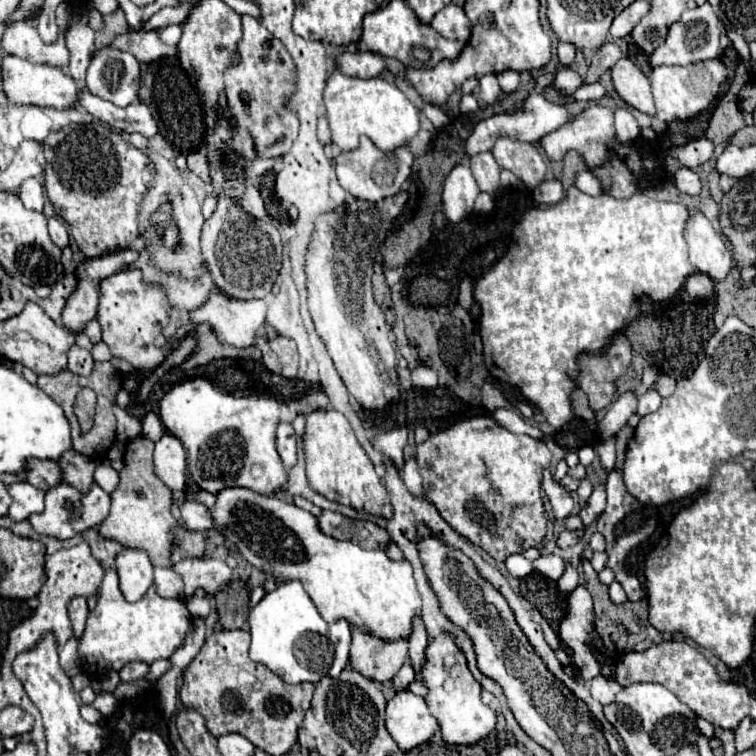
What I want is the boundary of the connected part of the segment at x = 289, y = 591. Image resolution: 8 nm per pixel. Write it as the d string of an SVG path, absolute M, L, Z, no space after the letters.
M298 580L282 582L276 590L264 594L264 598L250 608L250 658L264 664L284 682L318 682L324 676L338 678L348 664L350 650L350 626L346 620L328 624L316 610L310 596L304 592Z

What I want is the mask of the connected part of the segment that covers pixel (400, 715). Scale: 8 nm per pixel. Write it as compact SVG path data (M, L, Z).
M396 692L386 704L386 730L402 752L428 742L438 730L436 718L430 714L422 696L412 692Z

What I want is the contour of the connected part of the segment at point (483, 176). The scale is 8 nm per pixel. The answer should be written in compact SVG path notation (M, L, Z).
M480 152L468 158L468 166L482 192L494 194L500 186L500 166L496 164L492 152Z

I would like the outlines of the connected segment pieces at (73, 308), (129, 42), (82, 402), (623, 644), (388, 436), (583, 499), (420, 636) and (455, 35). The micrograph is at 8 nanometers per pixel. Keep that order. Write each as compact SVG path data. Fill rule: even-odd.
M126 248L116 254L96 256L88 262L82 262L76 268L76 288L70 294L70 300L66 300L66 308L62 312L64 326L72 332L80 332L86 326L86 322L96 316L100 280L112 276L126 264L132 264L134 260L138 260L138 256L138 250Z
M150 30L150 32L128 32L124 36L118 36L112 42L112 46L134 54L140 62L152 62L152 60L158 60L162 56L176 56L178 54L177 47L164 44L158 38L158 32L154 32L154 30Z
M82 388L76 394L76 402L74 402L74 414L76 416L92 416L96 406L96 392L90 388Z
M582 558L582 568L584 568L584 578L586 578L586 588L590 590L594 598L594 610L596 610L596 632L604 640L604 646L608 650L618 650L618 652L640 652L646 650L654 644L660 644L664 640L674 640L670 634L658 632L650 622L648 622L648 600L638 600L630 602L626 600L624 604L614 604L608 596L608 586L598 580L596 570L590 566L586 558ZM612 646L612 648L610 648Z
M409 427L393 428L382 432L378 436L370 436L370 442L380 450L384 456L388 456L400 470L404 468L404 446L408 444Z
M584 478L584 480L580 480L580 488L576 492L578 492L578 504L580 504L580 508L584 508L590 494L592 494L592 484Z
M414 616L414 628L410 634L410 658L412 658L412 666L416 668L416 672L420 672L420 668L424 666L424 648L428 644L428 636L426 636L426 628L420 616Z
M448 4L446 8L442 8L434 16L430 26L438 34L442 34L444 38L450 38L450 40L468 42L468 38L470 38L470 20L468 20L464 8L456 6L456 4Z

